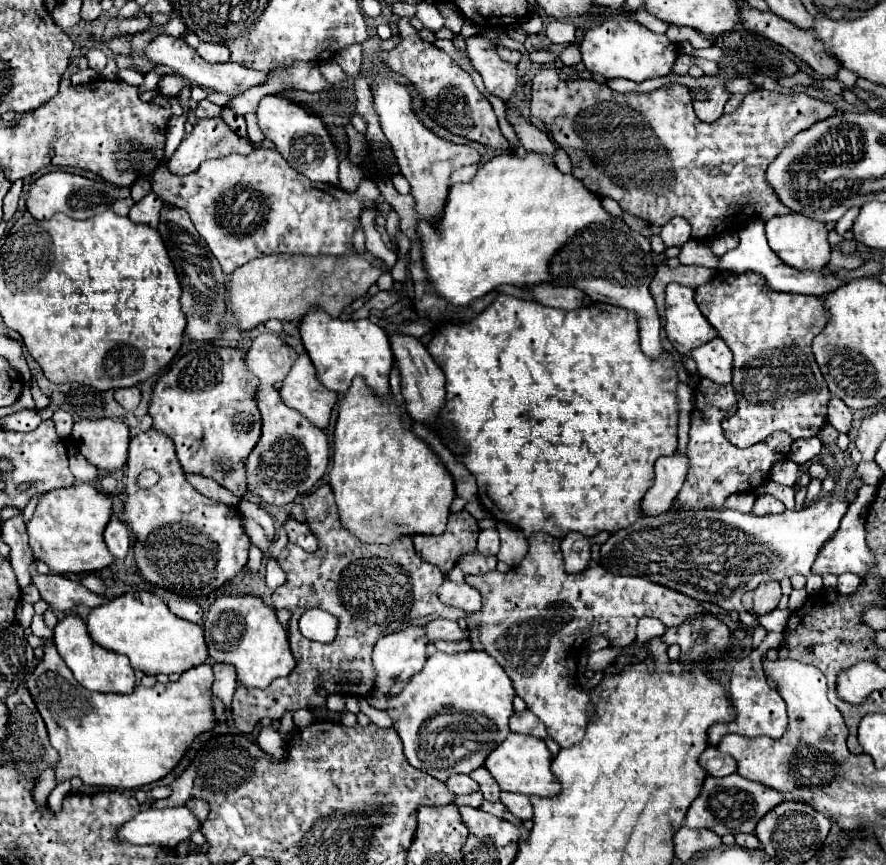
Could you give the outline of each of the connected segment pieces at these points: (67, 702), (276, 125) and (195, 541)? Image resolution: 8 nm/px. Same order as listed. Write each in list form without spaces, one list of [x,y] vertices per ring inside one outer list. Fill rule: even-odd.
[[[45,645],[43,651],[45,657],[27,679],[27,689],[31,691],[31,697],[47,725],[51,745],[61,755],[57,765],[57,781],[81,777],[85,785],[105,785],[117,789],[135,789],[155,783],[169,775],[189,751],[191,743],[201,733],[211,731],[217,723],[211,693],[213,671],[209,663],[181,673],[181,679],[175,683],[155,683],[153,687],[137,685],[129,695],[103,695],[81,687],[53,645]]]
[[[271,95],[271,97],[261,99],[261,103],[257,107],[257,119],[259,119],[259,127],[265,133],[265,137],[275,143],[277,151],[283,155],[283,159],[287,163],[291,163],[291,167],[295,167],[295,171],[307,175],[311,181],[337,185],[337,181],[339,181],[337,147],[329,135],[325,121],[319,115],[311,113],[303,105],[293,103],[285,97]]]
[[[149,429],[147,433],[141,433],[141,435],[131,439],[129,461],[127,461],[125,517],[127,517],[129,529],[137,535],[135,561],[137,561],[141,577],[155,583],[157,587],[163,587],[167,591],[173,591],[177,595],[191,599],[197,595],[209,595],[211,591],[219,589],[223,583],[231,581],[245,567],[251,541],[243,529],[239,509],[223,505],[221,501],[213,501],[209,497],[203,497],[185,479],[185,473],[183,473],[173,449],[175,447],[173,447],[171,439],[167,435],[155,431],[155,429]],[[145,469],[153,469],[161,475],[159,483],[153,485],[151,489],[143,489],[137,485],[137,477]]]

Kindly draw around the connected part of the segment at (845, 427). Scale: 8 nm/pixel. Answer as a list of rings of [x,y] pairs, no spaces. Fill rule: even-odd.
[[[831,397],[829,409],[827,409],[827,421],[829,421],[839,433],[849,433],[849,431],[851,431],[851,423],[853,423],[851,409],[849,409],[847,405],[843,405],[837,397]]]

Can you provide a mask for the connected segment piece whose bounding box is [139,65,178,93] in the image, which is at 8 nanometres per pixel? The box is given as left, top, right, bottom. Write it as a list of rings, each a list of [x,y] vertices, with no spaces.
[[[161,65],[155,70],[145,74],[143,84],[139,86],[139,93],[143,91],[154,90],[157,88],[158,79],[163,75],[178,74],[170,67]]]

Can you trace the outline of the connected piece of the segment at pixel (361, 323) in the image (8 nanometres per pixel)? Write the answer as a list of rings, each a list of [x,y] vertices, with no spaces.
[[[321,307],[309,309],[299,323],[301,341],[317,369],[319,381],[335,391],[345,393],[355,375],[363,375],[365,383],[381,397],[389,395],[389,371],[393,367],[393,353],[387,333],[369,319],[343,321],[325,313]]]

